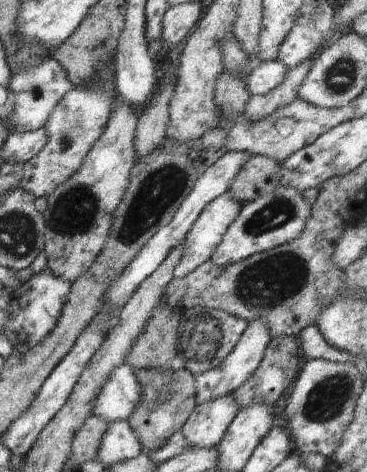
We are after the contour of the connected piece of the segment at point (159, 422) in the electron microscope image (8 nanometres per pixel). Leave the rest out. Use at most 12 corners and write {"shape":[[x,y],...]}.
{"shape":[[189,369],[132,370],[141,402],[127,421],[142,454],[181,431],[196,406]]}

